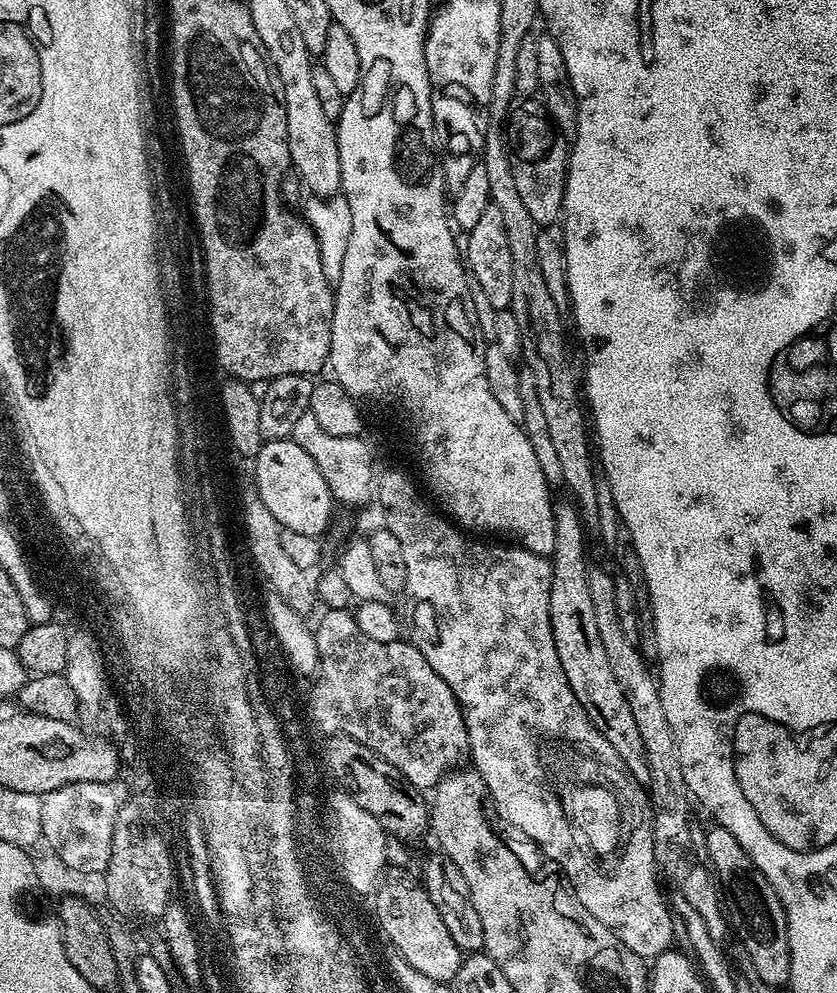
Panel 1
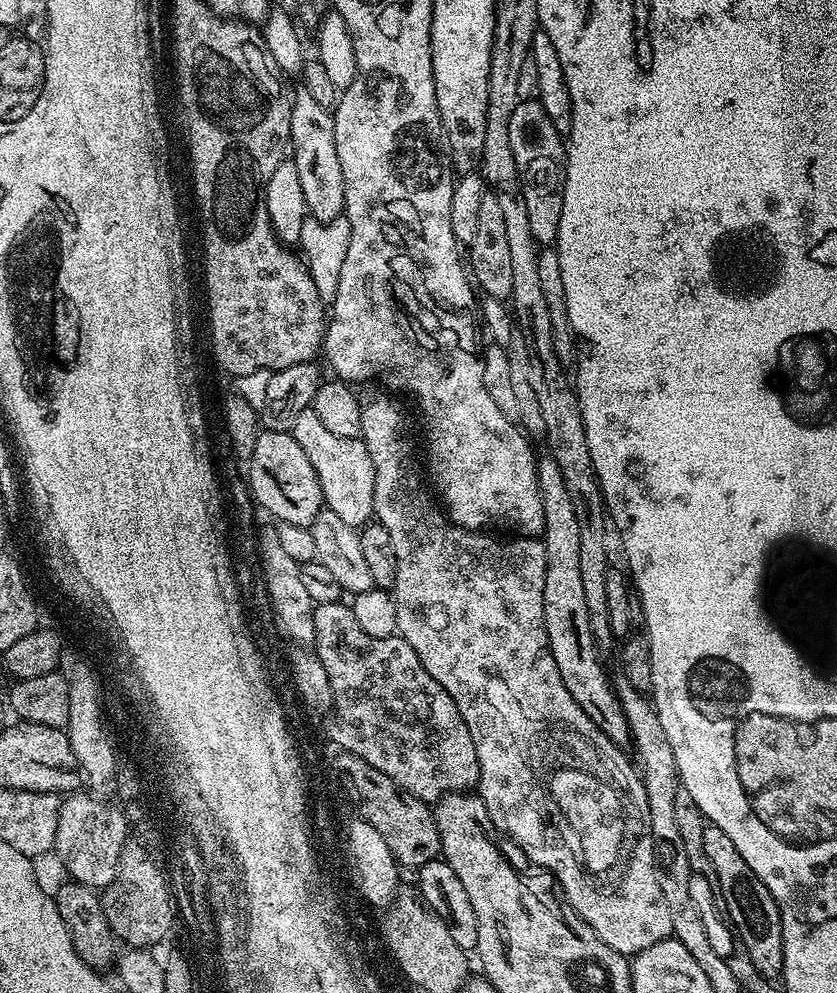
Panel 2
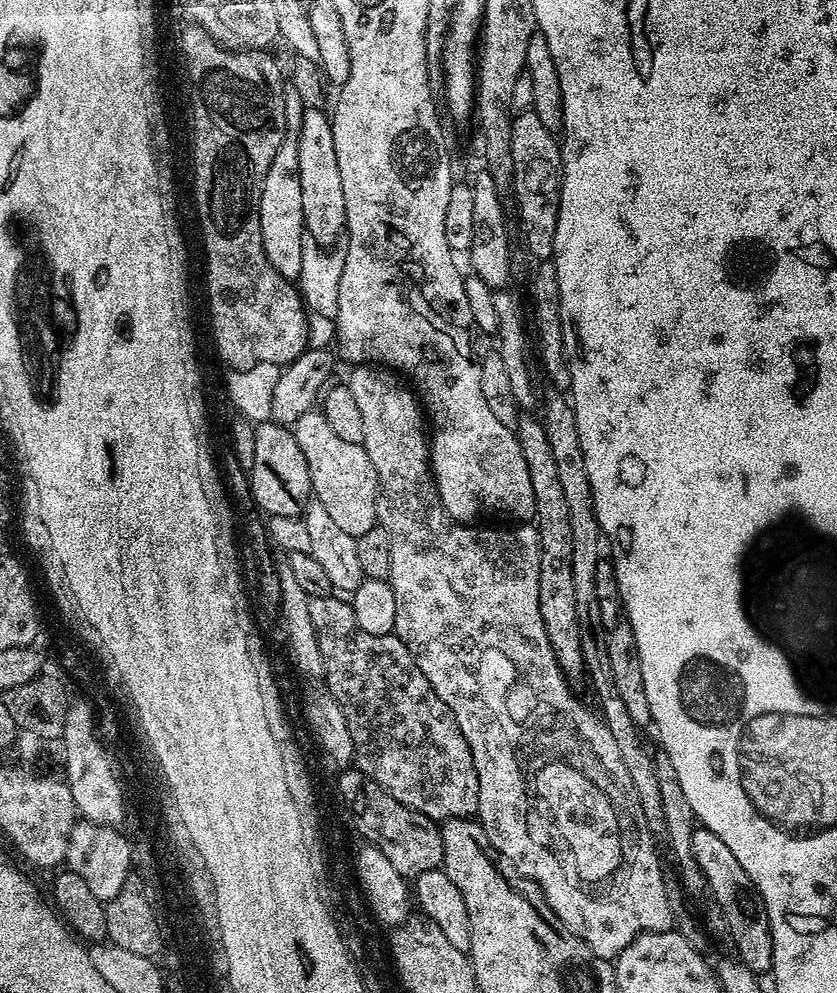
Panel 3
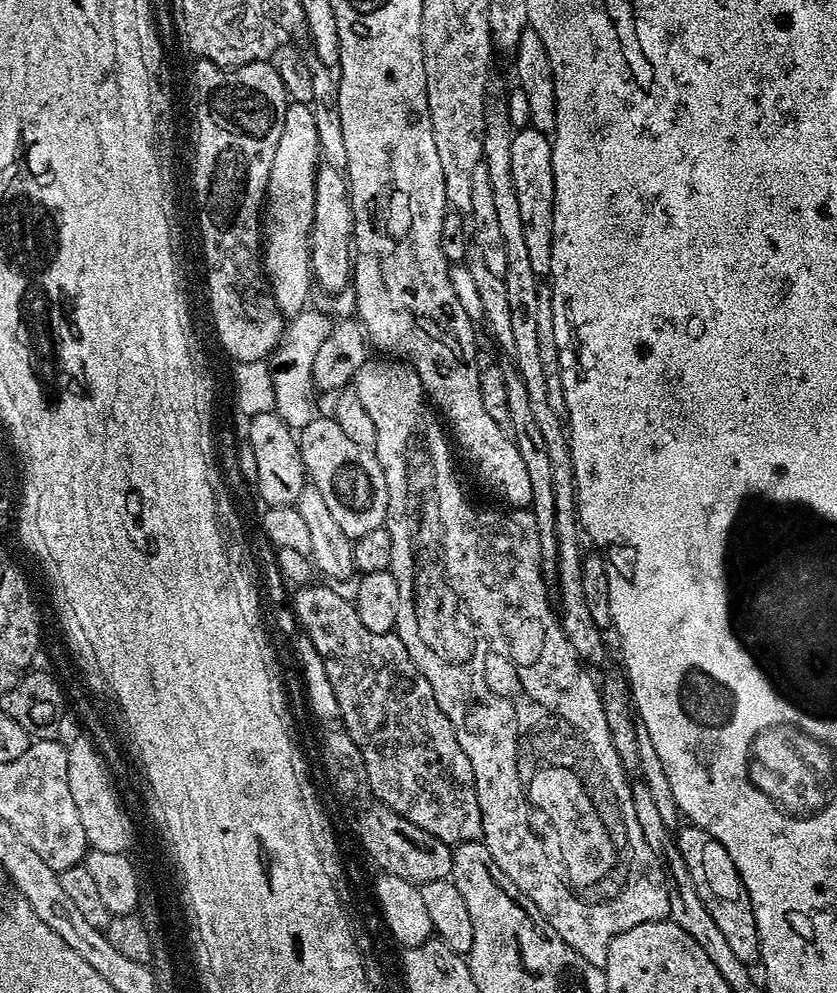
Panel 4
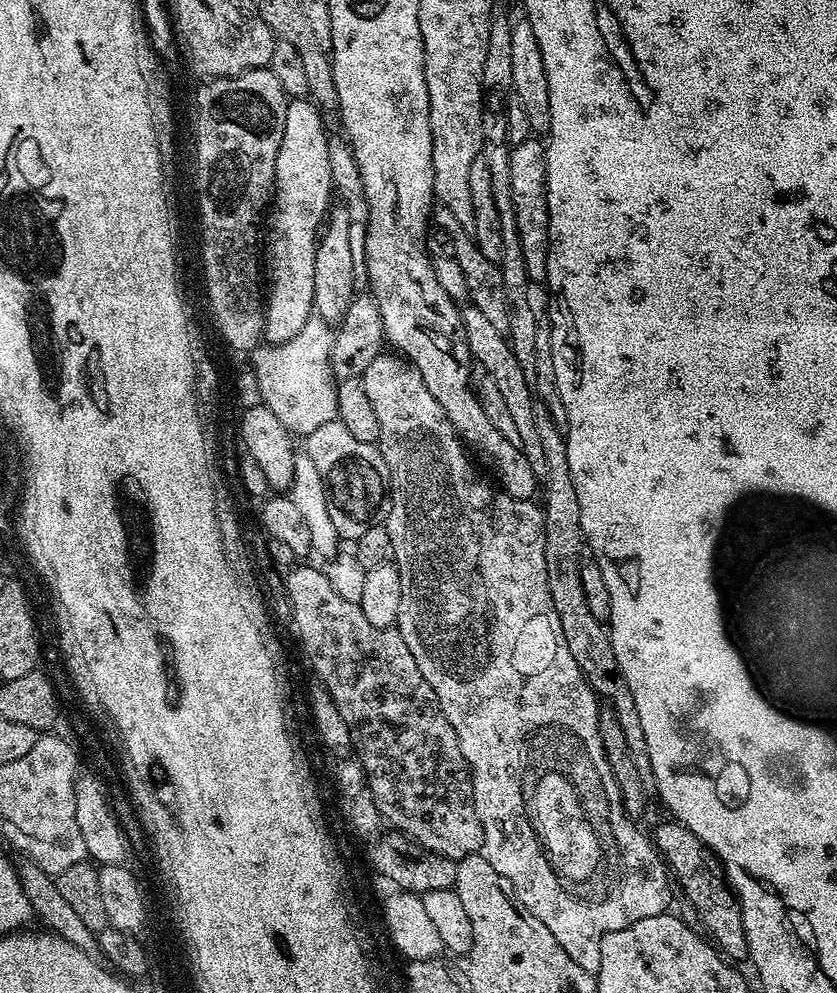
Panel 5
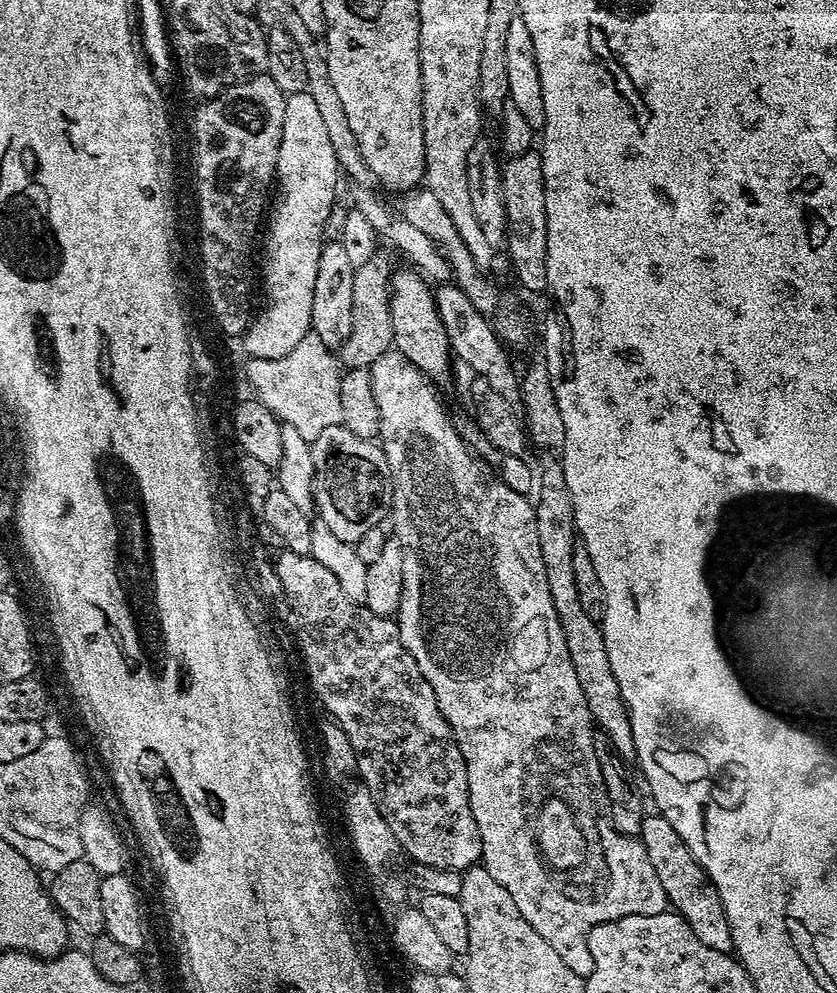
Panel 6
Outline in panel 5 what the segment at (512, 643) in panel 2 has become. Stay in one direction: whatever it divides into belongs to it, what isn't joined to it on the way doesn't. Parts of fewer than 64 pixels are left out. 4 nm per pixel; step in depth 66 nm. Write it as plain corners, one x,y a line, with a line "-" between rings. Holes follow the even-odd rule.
391,355
376,356
374,362
366,366
362,379
366,395
374,408
374,415
378,418
378,447
388,471
386,523
392,539
390,556
402,582
402,603
398,605
395,627
399,628
406,646
410,646
410,654
414,654
414,662
418,662
422,678
430,682
430,690
434,690
442,714
446,714
450,726
454,726
454,734
458,734
458,746
462,746
468,771
472,774
472,801
484,831
483,856
490,862
490,866
494,866
494,870
498,870
498,874
502,874
506,882
510,882
510,886
514,886
514,894
520,899
522,906
526,906
526,910
530,910
530,914
534,914
534,918
538,918
538,922
542,922
542,926
546,926
546,930
550,930
550,934
558,938
558,946
562,946
562,950
566,950
566,954
570,954
570,958
574,958
574,962
578,962
582,970
595,974
600,965
600,939
603,936
614,930
622,930
634,922
642,922
642,918
654,918
669,911
673,903
672,892
668,889
670,872
658,855
655,843
649,837
647,840
632,825
635,824
633,817
624,810
620,787
610,770
610,762
598,734
598,696
574,662
574,657
566,646
566,638
562,638
562,626
558,622
557,612
554,611
554,601
550,599
550,586
546,578
543,507
535,499
514,498
495,483
487,484
476,473
475,466
468,461
469,453
465,445
446,418
442,406
438,406
438,398
434,398
426,382
422,382
422,374
418,374
415,366
403,356

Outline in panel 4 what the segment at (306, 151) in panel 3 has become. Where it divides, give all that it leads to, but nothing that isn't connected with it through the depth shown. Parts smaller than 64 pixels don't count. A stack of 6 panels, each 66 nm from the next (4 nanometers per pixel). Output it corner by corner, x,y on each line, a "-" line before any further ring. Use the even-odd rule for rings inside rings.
321,163
314,182
314,222
310,234
310,262
313,279
325,293
337,294
354,280
354,221
348,197
348,182
339,168

